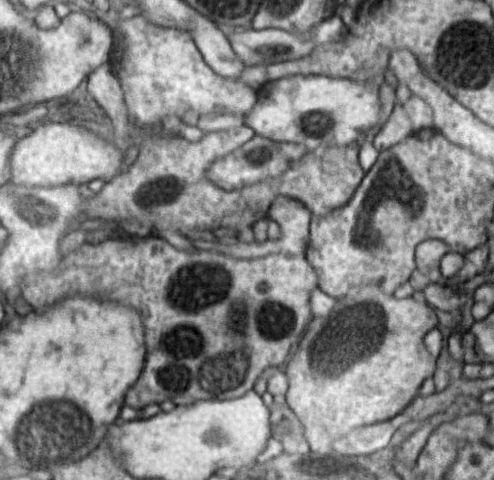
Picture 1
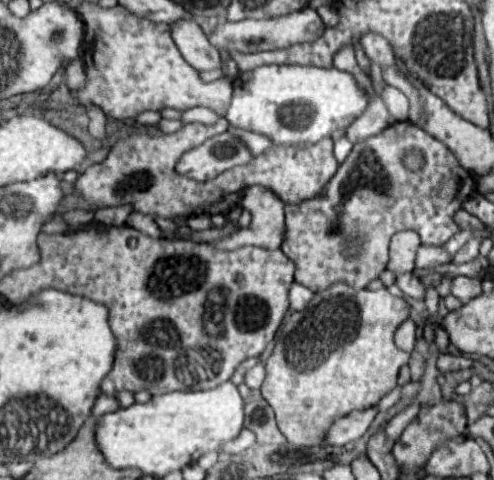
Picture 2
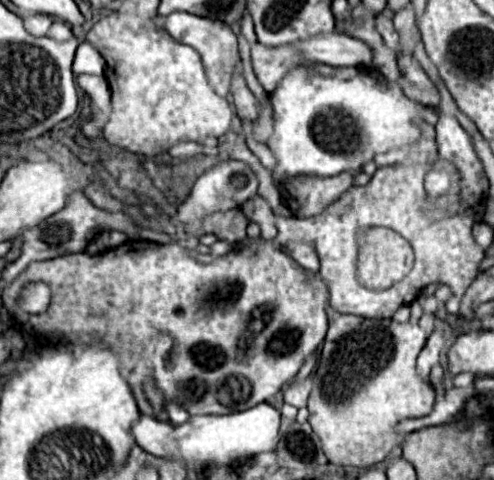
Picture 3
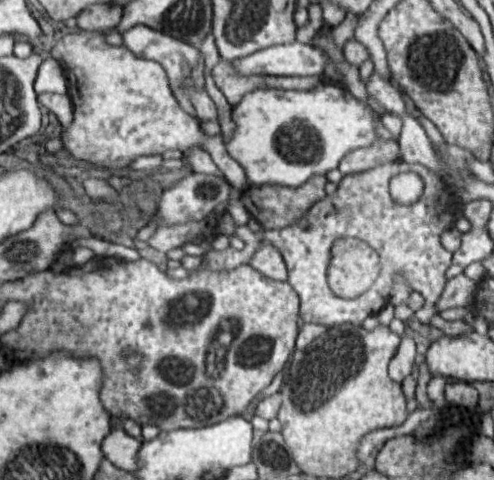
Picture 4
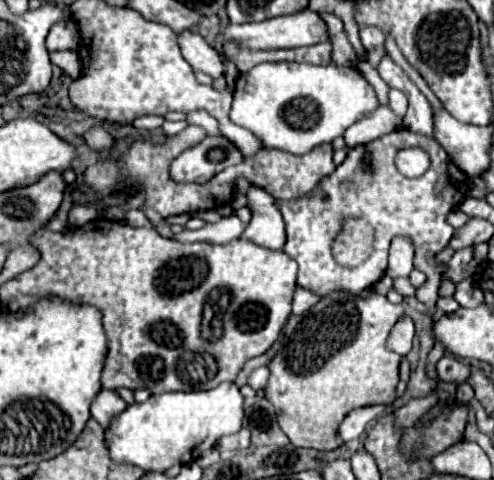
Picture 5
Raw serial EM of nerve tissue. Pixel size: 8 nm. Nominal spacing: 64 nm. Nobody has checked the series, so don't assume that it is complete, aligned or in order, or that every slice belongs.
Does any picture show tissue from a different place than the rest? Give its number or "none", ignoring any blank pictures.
none

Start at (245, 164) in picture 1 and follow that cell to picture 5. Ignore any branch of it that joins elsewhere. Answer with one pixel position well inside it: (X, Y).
(198, 164)

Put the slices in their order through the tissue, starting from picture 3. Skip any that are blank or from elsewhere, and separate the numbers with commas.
3, 4, 5, 2, 1

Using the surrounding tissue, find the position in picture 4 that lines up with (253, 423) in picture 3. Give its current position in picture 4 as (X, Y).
(225, 436)

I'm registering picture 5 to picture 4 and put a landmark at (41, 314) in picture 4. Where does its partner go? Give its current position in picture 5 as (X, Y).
(39, 271)

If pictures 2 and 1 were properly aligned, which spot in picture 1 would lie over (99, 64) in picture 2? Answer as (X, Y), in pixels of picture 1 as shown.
(124, 73)

